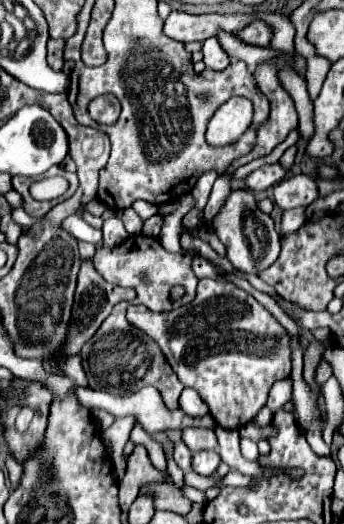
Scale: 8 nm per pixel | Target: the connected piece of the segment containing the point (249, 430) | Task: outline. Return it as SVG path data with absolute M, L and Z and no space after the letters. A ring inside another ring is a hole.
M248 423L244 427L238 429L240 433L240 439L250 439L254 443L258 443L260 439L268 439L268 437L274 437L274 425L268 425L268 427L258 427L256 423Z

